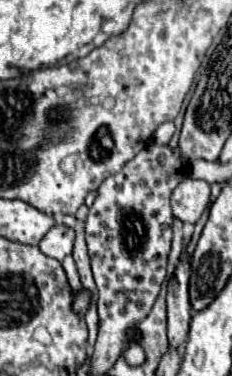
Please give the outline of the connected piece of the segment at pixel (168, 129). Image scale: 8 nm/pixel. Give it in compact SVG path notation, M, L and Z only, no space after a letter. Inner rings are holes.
M172 121L162 123L162 127L158 127L156 133L154 133L154 141L156 141L156 143L168 143L168 141L172 139L174 131L176 131L176 127L174 127Z

